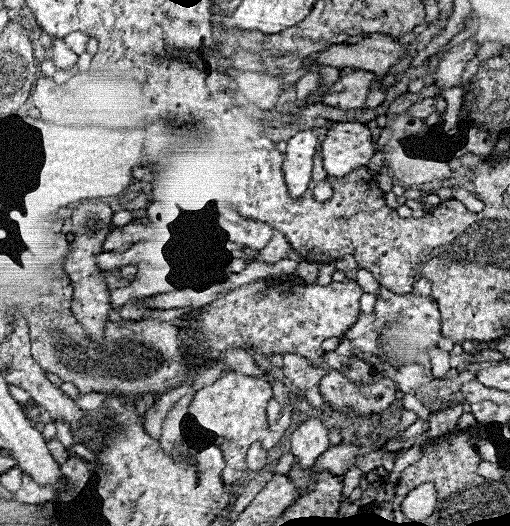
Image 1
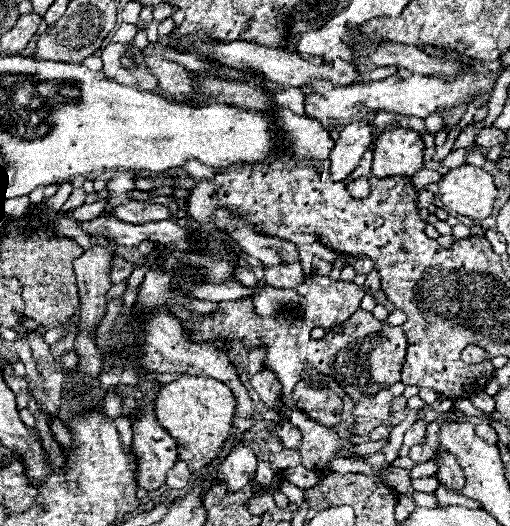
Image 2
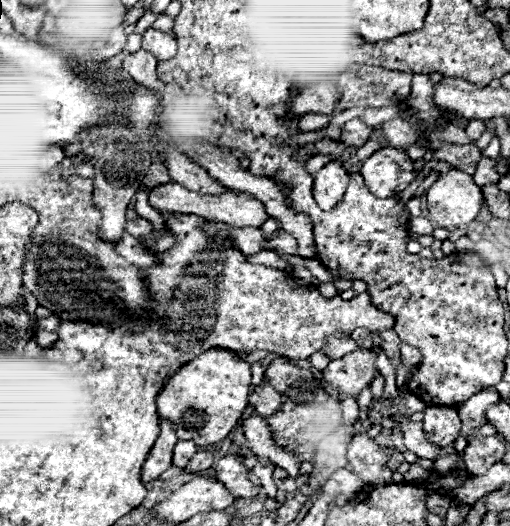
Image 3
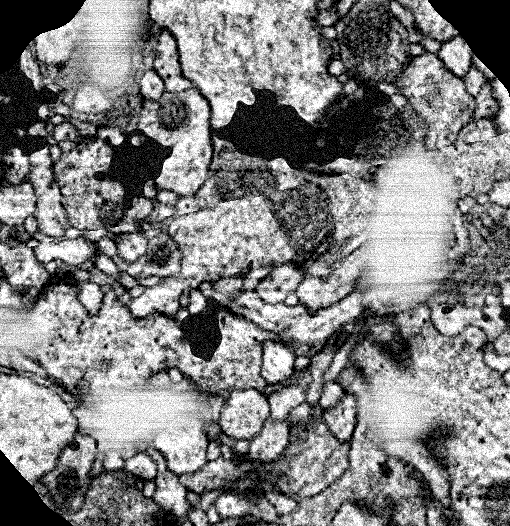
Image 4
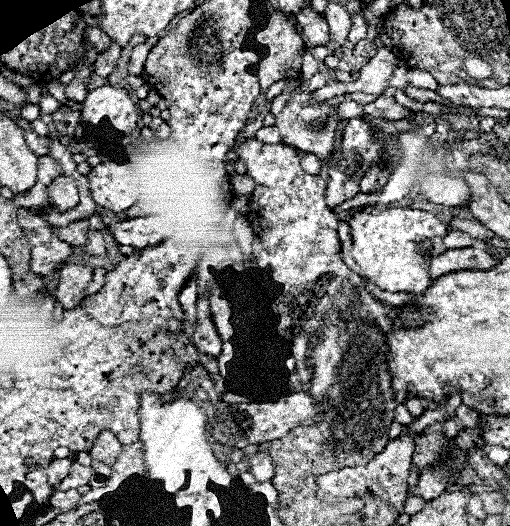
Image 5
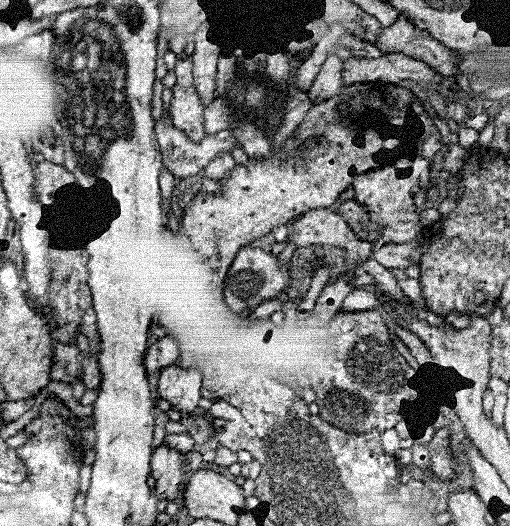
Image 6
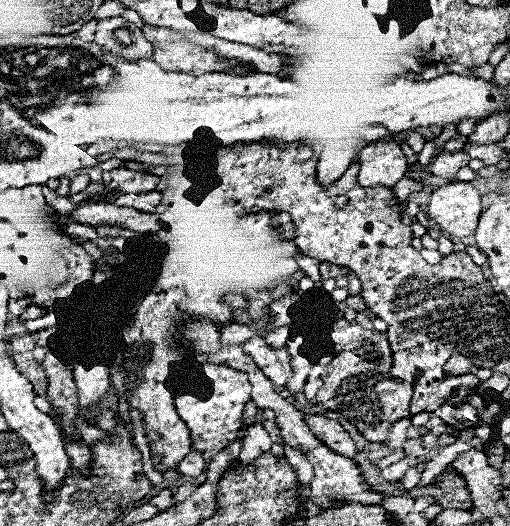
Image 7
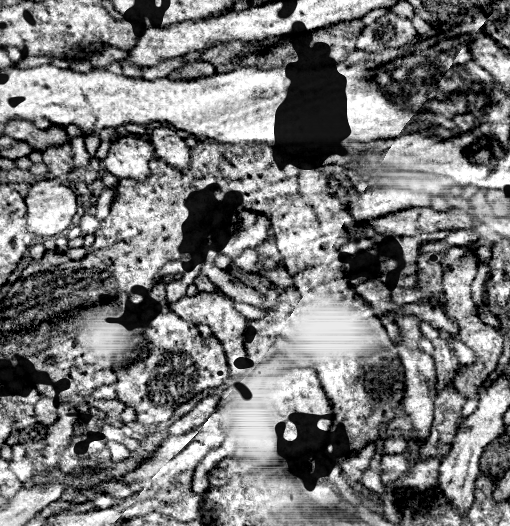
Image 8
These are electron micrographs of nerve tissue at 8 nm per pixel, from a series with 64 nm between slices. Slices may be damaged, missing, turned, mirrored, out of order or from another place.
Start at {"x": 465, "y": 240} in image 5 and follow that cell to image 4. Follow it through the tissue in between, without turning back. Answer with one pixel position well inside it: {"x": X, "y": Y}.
{"x": 151, "y": 86}

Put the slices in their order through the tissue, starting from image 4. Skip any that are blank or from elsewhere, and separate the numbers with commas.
4, 3, 5, 1, 2, 7, 8, 6

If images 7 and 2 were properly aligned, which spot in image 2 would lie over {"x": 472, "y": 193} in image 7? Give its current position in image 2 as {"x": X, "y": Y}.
{"x": 489, "y": 181}

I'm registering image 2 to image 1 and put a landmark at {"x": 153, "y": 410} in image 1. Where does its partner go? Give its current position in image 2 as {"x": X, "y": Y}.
{"x": 123, "y": 387}

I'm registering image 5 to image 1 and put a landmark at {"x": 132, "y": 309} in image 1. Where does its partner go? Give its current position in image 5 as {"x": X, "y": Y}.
{"x": 309, "y": 367}

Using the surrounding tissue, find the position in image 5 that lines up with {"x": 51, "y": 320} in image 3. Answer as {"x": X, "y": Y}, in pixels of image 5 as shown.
{"x": 400, "y": 418}

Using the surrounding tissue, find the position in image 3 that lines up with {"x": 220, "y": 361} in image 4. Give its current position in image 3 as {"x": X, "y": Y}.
{"x": 366, "y": 227}

